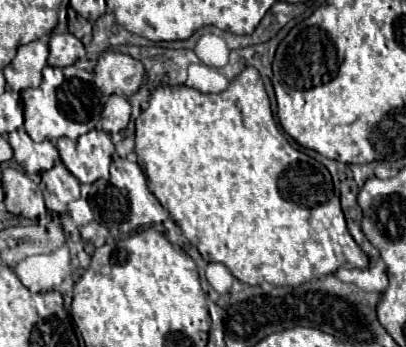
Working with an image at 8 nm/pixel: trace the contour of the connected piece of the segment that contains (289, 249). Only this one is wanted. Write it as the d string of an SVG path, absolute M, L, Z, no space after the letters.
M245 67L233 81L231 85L217 95L205 95L197 89L191 87L157 87L155 93L149 99L149 107L137 117L137 137L135 137L135 153L137 153L137 163L143 169L143 173L147 175L149 181L149 189L153 191L153 195L157 195L159 203L163 207L167 207L167 211L171 213L173 221L181 227L183 235L191 241L191 245L195 245L201 253L201 257L205 261L219 261L223 265L227 265L227 269L241 281L247 285L261 285L261 283L271 283L271 285L301 285L305 281L311 281L313 277L325 277L329 273L335 273L339 267L347 267L347 269L363 269L367 267L369 259L363 253L363 249L355 243L355 239L351 237L341 205L339 205L339 197L333 191L333 183L331 183L331 175L327 171L327 167L315 159L311 159L309 155L305 155L303 151L295 149L293 145L289 145L289 141L285 139L285 135L277 129L277 123L273 119L271 113L271 103L269 97L265 93L263 81L257 73L255 67Z

